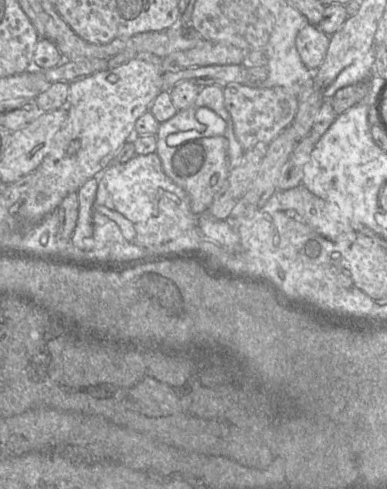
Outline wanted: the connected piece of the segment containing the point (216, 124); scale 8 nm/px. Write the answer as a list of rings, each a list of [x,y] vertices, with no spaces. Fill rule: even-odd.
[[[214,85],[202,87],[189,107],[160,123],[156,134],[156,153],[163,171],[185,190],[190,198],[191,210],[197,216],[208,211],[215,194],[244,154],[234,134],[231,116],[224,106],[222,89]]]

